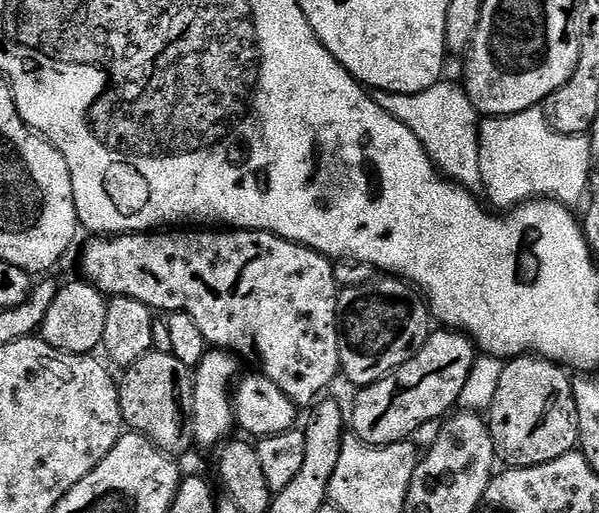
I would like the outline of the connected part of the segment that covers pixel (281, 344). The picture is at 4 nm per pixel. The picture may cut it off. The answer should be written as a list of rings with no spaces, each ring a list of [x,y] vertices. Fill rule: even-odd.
[[[178,228],[173,232],[143,232],[141,234],[119,234],[117,236],[94,236],[90,243],[82,250],[82,270],[85,281],[110,298],[131,298],[140,300],[140,304],[149,306],[155,312],[173,312],[175,314],[187,314],[196,320],[204,340],[211,346],[235,355],[250,354],[255,350],[262,361],[261,373],[265,374],[288,400],[292,400],[300,408],[310,408],[323,397],[322,394],[334,382],[334,377],[339,377],[342,361],[340,360],[340,336],[338,335],[338,295],[340,287],[334,275],[335,263],[325,258],[323,254],[317,254],[312,248],[301,246],[295,242],[289,242],[287,238],[281,238],[270,234],[266,230],[239,230],[226,228],[219,231],[214,228]]]

